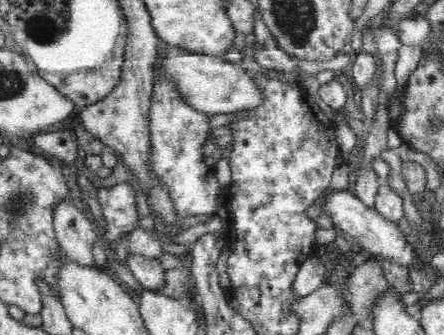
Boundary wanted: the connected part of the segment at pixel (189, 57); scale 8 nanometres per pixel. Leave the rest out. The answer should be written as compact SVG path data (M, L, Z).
M170 46L163 53L163 61L155 63L155 75L163 74L175 82L181 98L199 112L213 116L215 113L249 111L263 105L265 96L253 77L240 66L217 56L180 52Z

